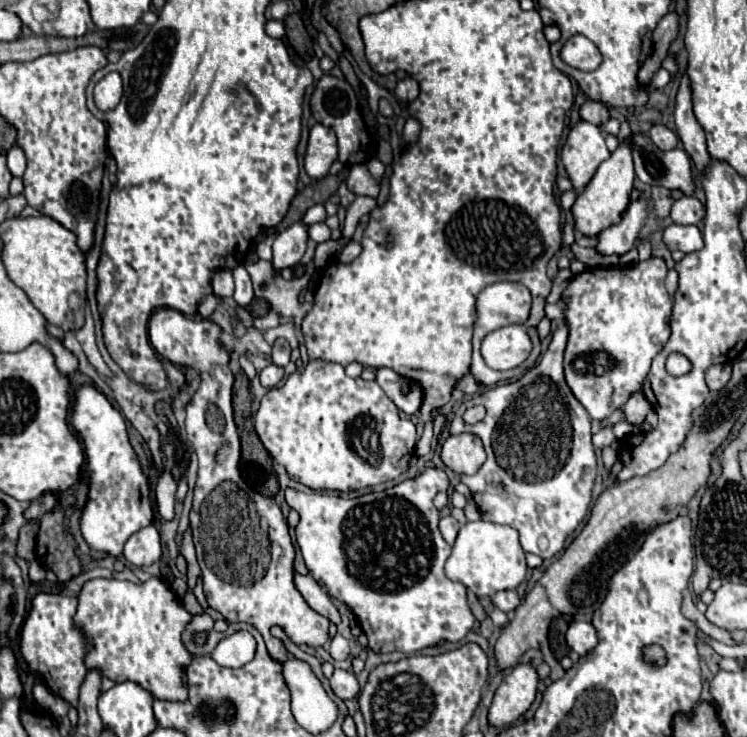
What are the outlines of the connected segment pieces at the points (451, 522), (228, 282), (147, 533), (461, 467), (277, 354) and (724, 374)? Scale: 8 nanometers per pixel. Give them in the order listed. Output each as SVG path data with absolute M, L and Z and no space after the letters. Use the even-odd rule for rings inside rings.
M447 516L447 518L441 518L439 520L439 530L443 534L443 538L453 544L455 538L457 538L457 532L459 532L459 522L453 518L453 516Z
M217 270L217 274L213 274L213 278L211 278L211 286L213 286L215 296L231 298L233 296L233 274L231 274L231 270Z
M151 524L135 532L127 544L123 556L135 566L151 566L161 558L161 538L157 528Z
M457 434L445 440L441 458L457 474L475 474L485 462L485 450L475 434Z
M283 338L275 340L275 344L273 344L273 352L271 352L271 362L277 364L277 366L281 366L281 368L285 368L285 366L289 364L289 356L291 356L289 342L283 340Z
M717 364L705 372L705 382L709 390L721 390L729 382L729 378L731 378L731 364Z

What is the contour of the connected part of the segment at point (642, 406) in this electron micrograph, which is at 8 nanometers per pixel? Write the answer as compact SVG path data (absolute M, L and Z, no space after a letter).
M641 392L633 394L633 396L629 398L629 402L625 404L625 408L623 408L625 418L627 418L629 424L643 424L649 410L651 410L651 404L647 402L647 398L645 398Z

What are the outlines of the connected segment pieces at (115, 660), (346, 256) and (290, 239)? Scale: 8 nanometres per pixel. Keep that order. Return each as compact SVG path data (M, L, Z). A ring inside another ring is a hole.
M95 578L83 584L79 592L79 606L73 616L73 624L83 630L91 648L85 654L85 666L89 670L99 670L113 682L137 682L147 692L159 700L185 700L187 688L183 682L183 670L191 662L189 652L181 642L181 632L191 622L191 614L179 604L173 590L159 578L151 578L143 584L133 584L127 580L107 580Z
M351 240L343 250L341 250L341 254L339 254L339 260L341 262L351 262L353 258L357 258L359 254L361 254L361 250L363 250L363 246L361 246L361 242L355 242L355 240Z
M295 222L287 230L283 230L275 242L273 242L273 268L279 272L283 268L289 268L297 264L305 250L307 250L307 224L305 222Z

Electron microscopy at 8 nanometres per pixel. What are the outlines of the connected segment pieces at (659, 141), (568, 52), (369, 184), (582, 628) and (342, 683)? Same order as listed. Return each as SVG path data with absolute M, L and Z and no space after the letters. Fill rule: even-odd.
M655 124L651 130L649 130L649 138L661 148L661 150L675 150L679 146L679 136L675 132L671 132L669 128L661 126L661 124Z
M585 36L569 38L561 50L561 58L565 64L577 70L597 70L597 66L601 64L601 52Z
M365 164L350 166L349 176L347 176L345 183L355 196L373 196L373 198L377 198L377 194L379 194L379 184L369 174Z
M573 622L565 634L567 644L579 654L587 654L597 646L597 632L591 622Z
M335 670L331 676L331 688L337 698L341 700L351 700L359 694L359 682L353 672L347 670Z

